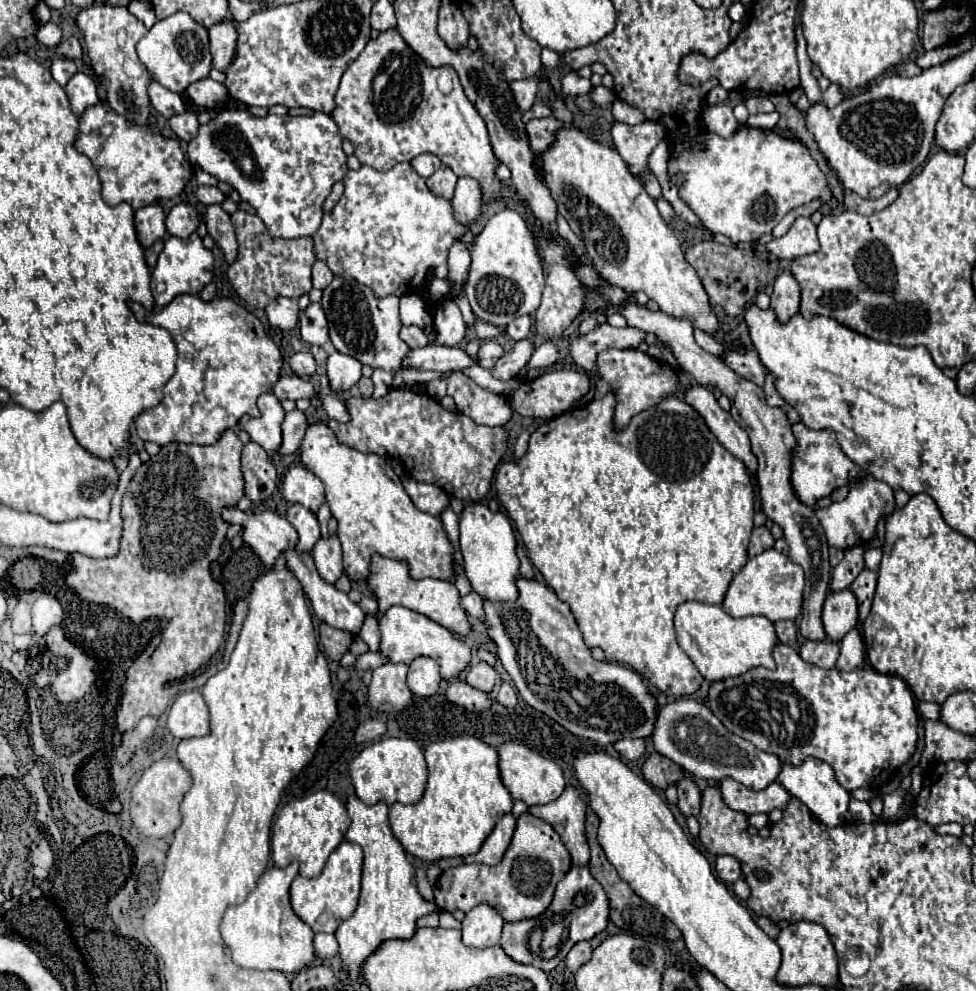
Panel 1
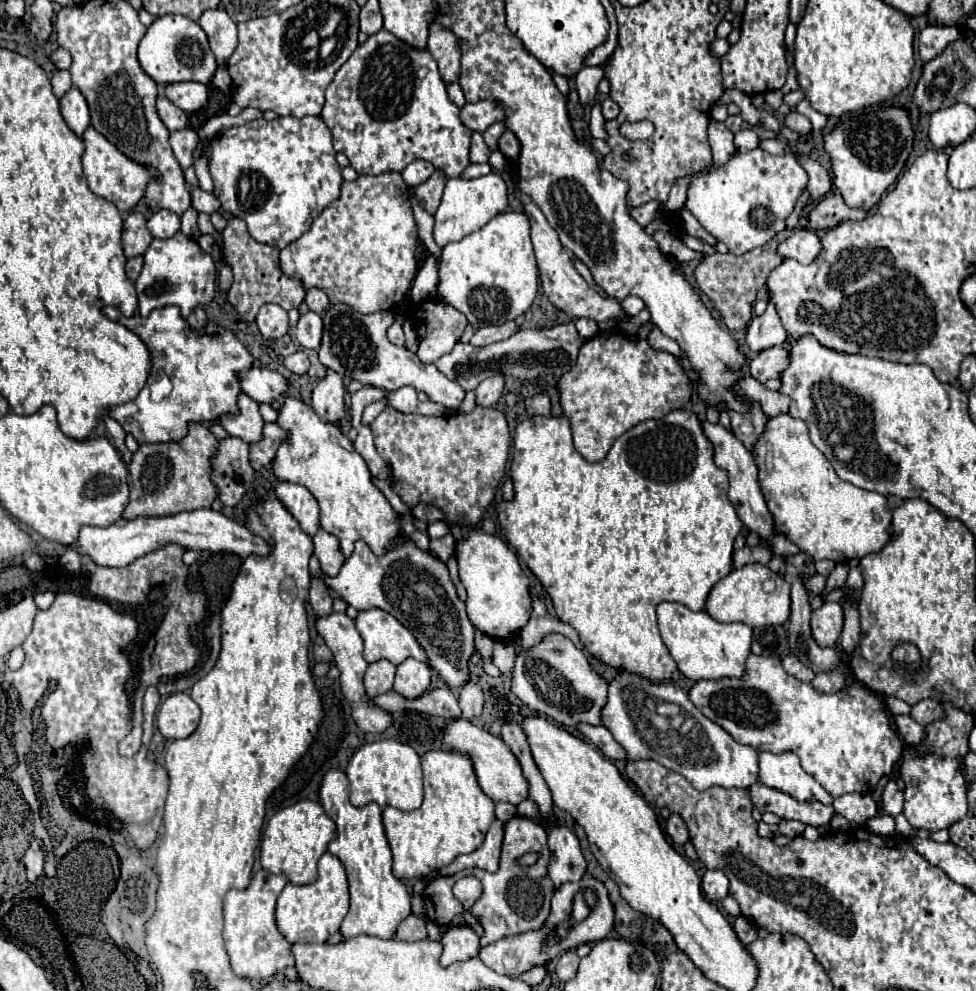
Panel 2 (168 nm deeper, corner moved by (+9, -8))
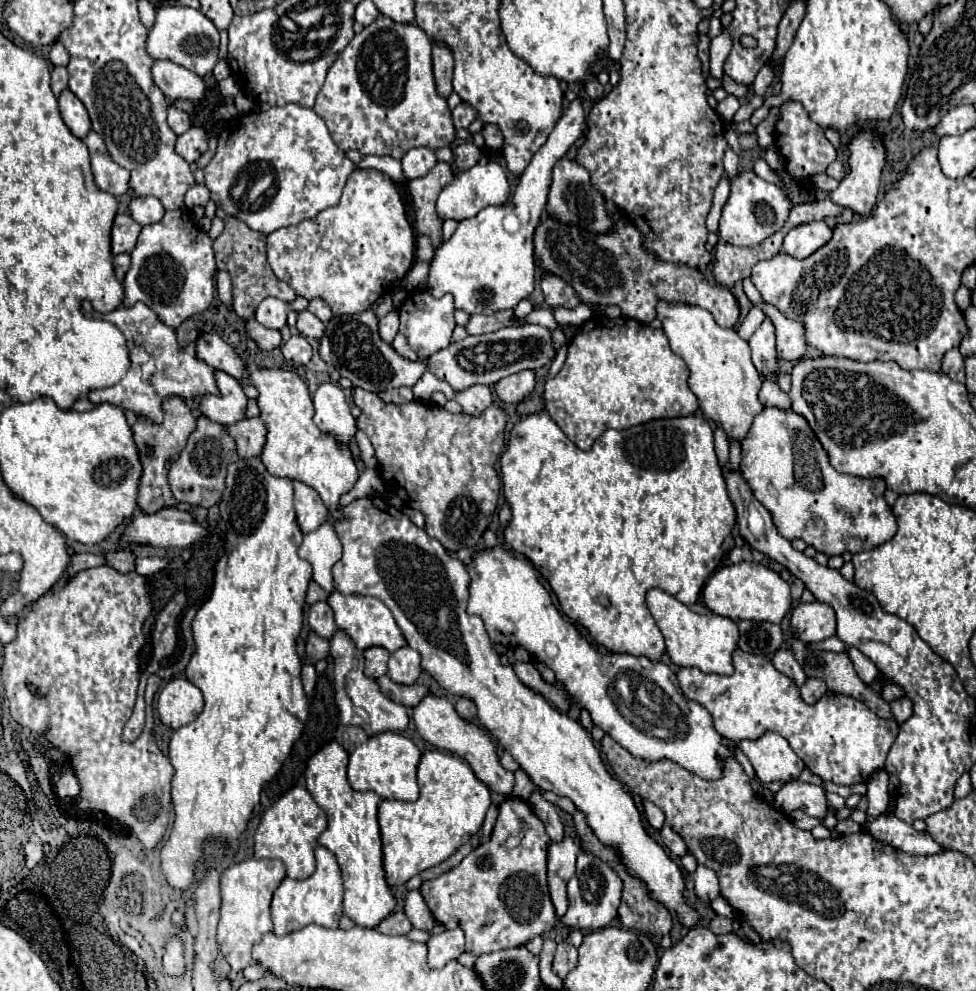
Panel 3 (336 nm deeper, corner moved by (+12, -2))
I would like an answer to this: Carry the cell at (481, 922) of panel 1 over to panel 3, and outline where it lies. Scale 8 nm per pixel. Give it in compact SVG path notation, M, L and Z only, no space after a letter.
M450 929L428 939L428 965L432 969L444 967L448 961L464 953L464 933L462 929Z

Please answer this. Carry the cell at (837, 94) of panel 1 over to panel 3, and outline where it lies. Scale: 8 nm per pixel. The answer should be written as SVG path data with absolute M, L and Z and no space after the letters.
M772 107L770 109L770 113L768 113L768 117L756 127L756 145L758 145L758 149L770 149L774 143L774 125L776 125L776 121L778 121L778 117L780 117L780 111L776 109L776 107Z

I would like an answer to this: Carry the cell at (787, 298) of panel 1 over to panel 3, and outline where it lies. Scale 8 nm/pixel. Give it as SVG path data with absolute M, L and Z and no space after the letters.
M764 319L764 323L754 331L754 335L750 337L750 349L756 369L764 377L772 377L778 371L778 357L774 325L770 323L770 319Z

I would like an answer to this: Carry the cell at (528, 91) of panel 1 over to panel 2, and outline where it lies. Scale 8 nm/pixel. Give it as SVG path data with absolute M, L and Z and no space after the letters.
M485 99L479 103L465 103L465 107L461 109L461 121L471 131L479 131L479 133L483 133L489 125L503 119L505 119L505 111L501 103L493 99Z

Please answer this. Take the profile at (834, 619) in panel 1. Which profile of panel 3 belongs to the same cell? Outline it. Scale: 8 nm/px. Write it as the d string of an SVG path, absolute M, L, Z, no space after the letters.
M798 603L790 617L792 637L804 643L820 643L836 633L836 617L826 603Z

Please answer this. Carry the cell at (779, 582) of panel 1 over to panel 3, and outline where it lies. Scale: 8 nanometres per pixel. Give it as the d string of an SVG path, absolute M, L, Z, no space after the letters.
M736 563L728 567L720 567L706 581L702 589L702 603L716 615L728 617L732 621L750 619L750 621L770 621L780 623L784 615L792 607L790 587L788 583L772 569L762 563Z

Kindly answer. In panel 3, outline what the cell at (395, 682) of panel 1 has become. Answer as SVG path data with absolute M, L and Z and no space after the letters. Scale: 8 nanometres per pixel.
M368 647L368 649L364 649L366 677L378 679L378 677L386 675L386 671L388 671L388 657L390 657L390 653L384 647Z

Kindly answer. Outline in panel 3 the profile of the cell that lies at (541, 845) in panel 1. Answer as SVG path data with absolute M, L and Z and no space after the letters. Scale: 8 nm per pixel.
M510 795L498 807L498 821L490 841L468 853L458 867L426 881L420 893L436 923L446 929L460 927L464 931L466 951L470 953L482 955L526 945L556 925L556 913L546 885L548 845L550 837L528 801Z

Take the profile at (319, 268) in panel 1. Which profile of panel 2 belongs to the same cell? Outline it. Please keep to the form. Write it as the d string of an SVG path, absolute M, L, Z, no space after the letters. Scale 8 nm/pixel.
M313 287L313 289L307 289L305 303L309 305L311 311L315 311L315 313L323 313L323 311L327 309L327 305L329 305L329 299L327 299L327 295L325 295L321 289Z

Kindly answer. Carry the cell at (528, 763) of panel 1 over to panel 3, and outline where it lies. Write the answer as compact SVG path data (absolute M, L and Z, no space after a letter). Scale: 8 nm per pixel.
M426 693L422 697L422 701L412 709L412 719L416 723L416 729L420 733L420 737L424 741L428 741L430 745L444 749L452 755L462 757L474 771L474 775L494 793L502 793L502 795L510 795L512 787L514 787L514 773L506 771L500 765L500 759L496 755L496 745L494 739L478 725L474 723L466 723L464 719L460 719L460 715L456 713L454 705L440 695L434 693Z

